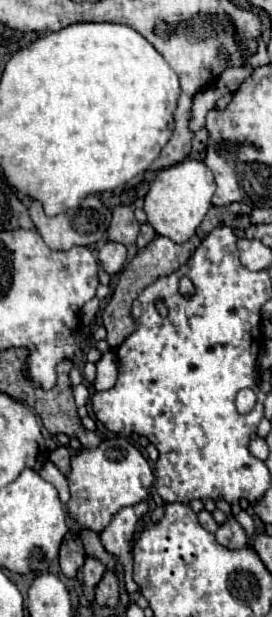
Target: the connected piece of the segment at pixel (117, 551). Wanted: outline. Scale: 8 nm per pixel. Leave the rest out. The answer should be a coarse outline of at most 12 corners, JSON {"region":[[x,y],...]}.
{"region":[[147,502],[123,508],[99,534],[103,548],[124,569],[127,594],[133,582],[131,546],[139,520],[149,514]]}

